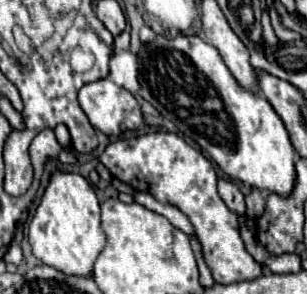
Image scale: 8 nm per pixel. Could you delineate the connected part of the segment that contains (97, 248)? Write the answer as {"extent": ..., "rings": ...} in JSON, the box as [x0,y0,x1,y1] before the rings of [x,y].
{"extent":[29,171,105,275],"rings":[[[55,171],[49,177],[37,209],[29,217],[29,243],[33,255],[63,273],[91,275],[93,261],[105,247],[105,233],[101,233],[99,223],[99,201],[89,181],[77,173]]]}

